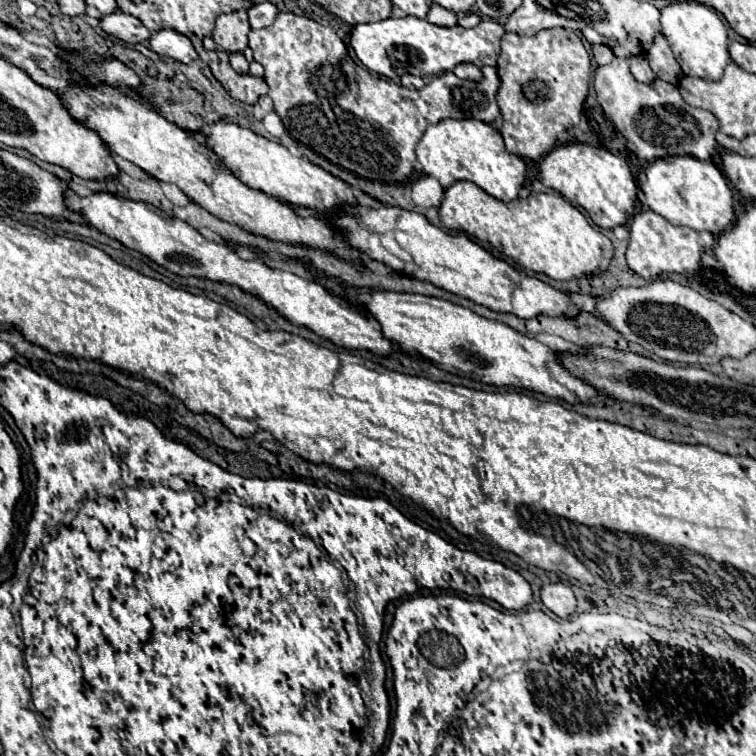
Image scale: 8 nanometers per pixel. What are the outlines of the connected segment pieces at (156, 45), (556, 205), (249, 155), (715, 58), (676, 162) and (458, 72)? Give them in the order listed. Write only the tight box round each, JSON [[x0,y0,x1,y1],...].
[[148,29,198,63],[440,181,612,281],[198,121,356,211],[660,1,730,81],[639,155,734,233],[454,63,482,81]]

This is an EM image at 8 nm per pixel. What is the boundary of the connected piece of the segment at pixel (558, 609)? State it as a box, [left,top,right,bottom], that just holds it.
[540,581,576,619]

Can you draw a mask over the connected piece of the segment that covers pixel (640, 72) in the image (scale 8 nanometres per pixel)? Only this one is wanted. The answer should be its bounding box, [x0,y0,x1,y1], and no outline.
[624,55,654,83]

